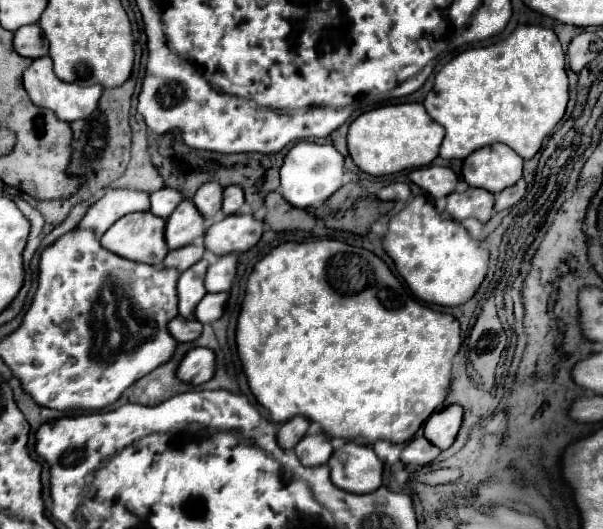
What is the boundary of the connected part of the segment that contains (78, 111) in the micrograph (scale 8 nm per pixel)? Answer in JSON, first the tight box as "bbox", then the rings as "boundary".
{"bbox":[23,56,103,122],"boundary":[[[43,56],[43,58],[37,58],[31,62],[31,66],[23,72],[23,86],[31,98],[31,102],[39,108],[47,108],[47,110],[53,110],[55,116],[59,120],[65,120],[65,122],[75,122],[75,120],[85,120],[95,108],[97,108],[97,102],[99,102],[99,96],[103,92],[101,86],[77,86],[77,84],[69,84],[69,82],[63,82],[59,80],[55,74],[53,74],[53,64],[51,64],[51,58],[49,56]]]}

